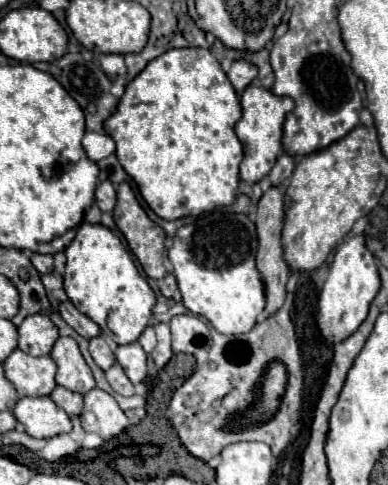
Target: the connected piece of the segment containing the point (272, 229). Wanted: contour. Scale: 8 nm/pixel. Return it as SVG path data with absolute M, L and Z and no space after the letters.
M271 185L257 203L257 235L259 235L259 251L257 251L257 269L263 275L265 283L265 297L267 297L267 311L273 315L285 301L285 283L289 277L289 265L283 259L283 245L281 245L281 229L285 219L285 193L281 187Z

